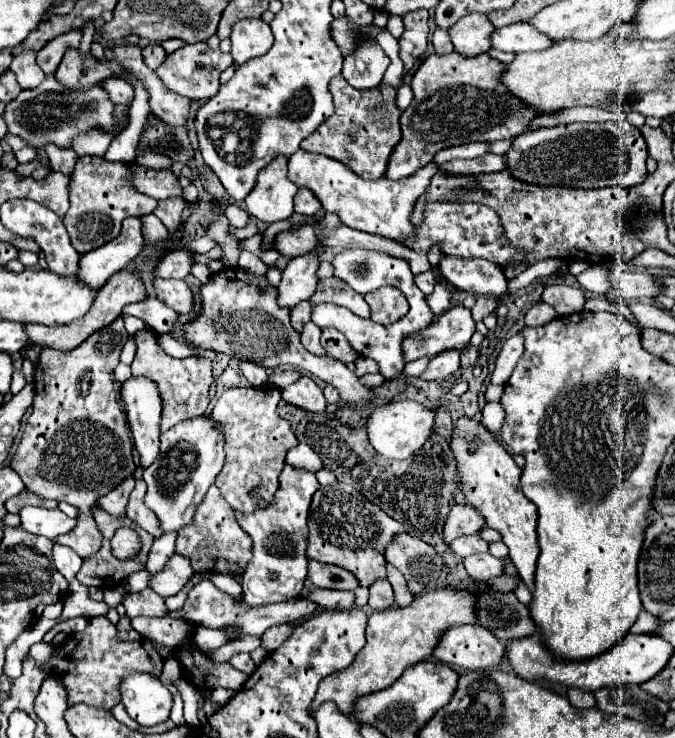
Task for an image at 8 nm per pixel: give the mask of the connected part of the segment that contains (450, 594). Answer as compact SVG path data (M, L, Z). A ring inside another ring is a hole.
M472 583L462 589L424 591L408 607L374 611L366 625L366 645L358 651L358 655L350 667L334 673L334 675L328 675L326 679L320 681L316 697L308 709L310 715L314 715L314 709L318 709L318 705L332 701L332 703L336 703L336 707L342 713L346 713L354 719L356 701L360 697L388 689L404 673L404 669L408 669L410 665L414 665L422 659L428 659L432 655L432 649L438 643L438 637L448 627L476 623L474 601L470 597L474 587L478 589L480 583Z

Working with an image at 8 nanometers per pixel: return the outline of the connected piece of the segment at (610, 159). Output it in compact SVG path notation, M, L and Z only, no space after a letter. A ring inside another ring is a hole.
M628 121L622 123L570 123L528 131L514 139L508 155L508 169L526 183L564 187L634 187L646 179L648 147L642 133Z

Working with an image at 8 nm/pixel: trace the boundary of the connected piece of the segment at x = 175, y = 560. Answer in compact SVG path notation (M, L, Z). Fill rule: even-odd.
M172 555L168 559L168 563L164 565L162 571L154 573L152 579L150 579L150 587L162 595L162 597L168 597L168 595L176 595L186 583L188 579L194 575L194 569L190 565L190 561L182 555Z

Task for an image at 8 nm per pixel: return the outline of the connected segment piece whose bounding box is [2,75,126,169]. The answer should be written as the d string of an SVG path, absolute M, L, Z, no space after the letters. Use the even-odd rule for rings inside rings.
M48 75L38 89L24 89L14 101L8 101L2 113L8 133L22 137L28 147L36 151L36 159L50 169L50 159L46 155L46 145L56 145L60 149L72 149L72 141L78 135L90 133L92 129L104 129L118 135L126 129L126 123L114 117L114 101L106 97L106 89L100 83L86 89L70 89L62 85L56 75Z

